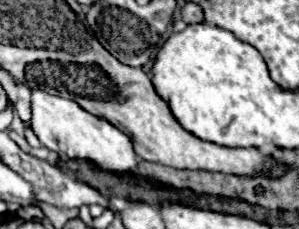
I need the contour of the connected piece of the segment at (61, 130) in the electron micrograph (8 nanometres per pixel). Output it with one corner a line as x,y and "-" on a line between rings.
34,89
32,91
32,129
44,147
60,153
62,157
88,159
104,167
106,171
120,171
120,173
136,171
138,155
134,153
132,141
112,123
88,113
76,101
50,95
42,89

